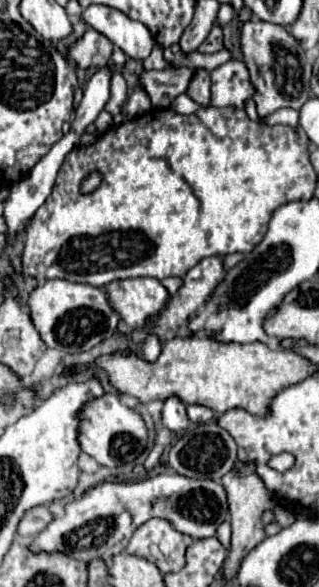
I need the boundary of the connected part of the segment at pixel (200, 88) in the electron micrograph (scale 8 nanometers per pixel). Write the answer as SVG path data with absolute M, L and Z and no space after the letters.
M197 71L197 75L193 77L187 95L199 105L199 107L209 107L211 105L211 81L207 71Z

